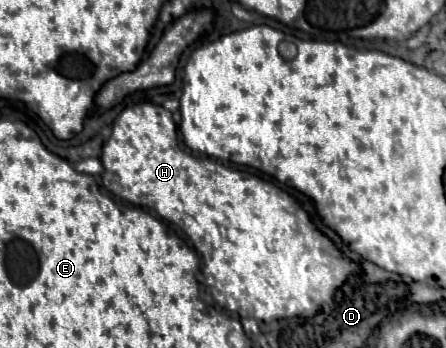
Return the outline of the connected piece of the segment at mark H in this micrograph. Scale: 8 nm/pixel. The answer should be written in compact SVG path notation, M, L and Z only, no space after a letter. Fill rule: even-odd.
M136 103L136 105L130 105L126 109L122 109L122 113L114 119L112 123L112 135L110 139L104 143L102 147L102 183L104 187L118 195L118 197L124 197L128 199L130 203L134 205L140 205L144 209L150 209L154 211L160 219L172 223L172 225L178 225L192 241L192 245L196 247L196 251L200 253L202 261L202 273L205 277L204 287L215 301L215 303L224 308L231 314L238 314L240 317L254 317L254 319L260 319L260 321L272 321L272 319L286 319L286 317L310 317L314 315L324 303L328 303L334 295L334 291L344 283L344 279L350 275L350 273L356 273L360 271L360 267L356 263L352 263L350 259L344 259L344 255L332 245L332 241L328 237L324 237L316 227L314 223L310 221L308 213L298 205L298 201L294 201L286 191L282 191L278 185L270 183L270 181L264 181L260 179L258 175L248 175L244 171L238 171L238 169L230 169L230 167L224 167L222 163L214 161L214 159L198 159L198 157L192 157L190 153L182 151L178 141L176 141L176 123L172 119L172 113L160 105L154 105L154 103Z

